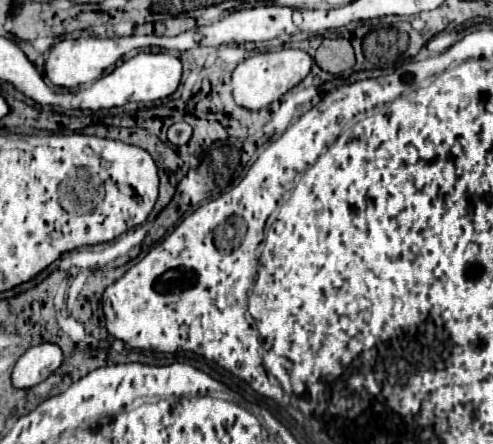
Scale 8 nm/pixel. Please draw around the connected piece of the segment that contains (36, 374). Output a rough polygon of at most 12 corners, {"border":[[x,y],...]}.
{"border":[[57,344],[31,346],[15,364],[13,386],[31,388],[63,362]]}

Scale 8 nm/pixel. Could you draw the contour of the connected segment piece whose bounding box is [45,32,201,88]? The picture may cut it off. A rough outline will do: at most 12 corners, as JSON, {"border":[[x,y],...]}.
{"border":[[201,34],[65,37],[51,48],[45,74],[55,86],[95,82],[131,50],[189,50]]}

